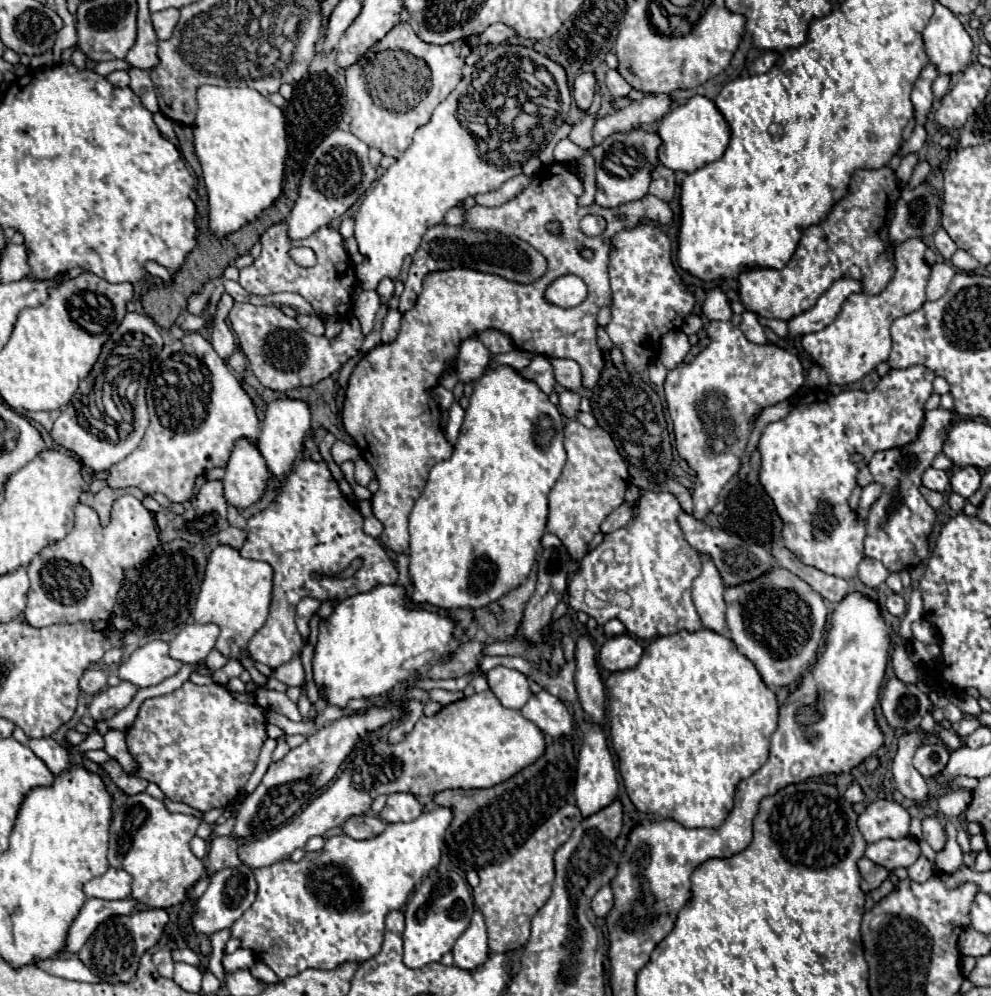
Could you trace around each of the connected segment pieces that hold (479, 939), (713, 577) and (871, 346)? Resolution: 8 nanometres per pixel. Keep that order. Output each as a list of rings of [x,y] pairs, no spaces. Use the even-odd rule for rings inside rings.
[[[477,910],[473,914],[473,920],[469,928],[463,932],[463,936],[453,946],[453,958],[457,968],[473,970],[481,966],[489,958],[489,946],[487,946],[487,930],[485,930],[485,918]]]
[[[701,556],[701,572],[693,580],[693,602],[695,608],[701,616],[701,622],[705,628],[723,634],[727,624],[725,624],[725,600],[723,600],[723,590],[725,584],[721,580],[721,574],[717,572],[717,566],[709,556]]]
[[[905,240],[905,244],[899,244],[895,248],[897,272],[881,294],[851,294],[841,306],[837,318],[827,328],[803,336],[801,342],[805,352],[809,352],[811,358],[827,372],[831,384],[847,386],[851,382],[857,382],[889,358],[891,322],[899,316],[915,312],[925,302],[925,286],[931,274],[931,268],[923,258],[925,250],[927,246],[923,244],[923,240]]]

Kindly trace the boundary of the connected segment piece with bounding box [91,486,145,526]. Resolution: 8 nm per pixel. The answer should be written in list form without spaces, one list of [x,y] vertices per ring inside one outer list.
[[[103,486],[103,488],[93,496],[93,506],[91,506],[91,508],[99,514],[103,526],[109,522],[109,512],[111,512],[113,502],[115,502],[119,496],[123,496],[123,494],[133,494],[133,496],[139,498],[139,500],[145,498],[145,494],[143,494],[139,488],[119,488],[119,490],[115,490],[115,488],[109,488],[109,486]]]

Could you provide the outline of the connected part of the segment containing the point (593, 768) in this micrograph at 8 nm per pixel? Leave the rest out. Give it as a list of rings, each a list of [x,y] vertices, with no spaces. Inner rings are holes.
[[[583,720],[581,724],[583,730],[583,748],[579,754],[579,764],[577,764],[577,782],[575,782],[575,800],[583,816],[591,816],[599,812],[601,808],[609,806],[617,798],[617,772],[613,766],[613,758],[607,748],[605,732],[599,724],[591,720]]]

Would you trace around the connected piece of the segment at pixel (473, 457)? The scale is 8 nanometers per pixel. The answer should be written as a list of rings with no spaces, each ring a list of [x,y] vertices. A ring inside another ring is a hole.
[[[501,364],[495,368],[487,368],[485,374],[475,382],[475,390],[471,396],[471,404],[465,410],[465,420],[461,426],[459,440],[455,444],[453,456],[449,460],[443,460],[435,464],[429,472],[427,486],[421,494],[421,498],[415,502],[411,516],[409,516],[409,534],[411,534],[411,548],[409,548],[409,572],[413,580],[413,602],[417,604],[435,604],[445,610],[455,610],[455,608],[481,608],[487,606],[489,602],[497,602],[505,592],[511,588],[517,588],[523,584],[535,564],[535,554],[537,548],[541,546],[541,536],[545,532],[547,524],[547,496],[553,484],[559,480],[563,464],[565,464],[565,448],[563,448],[563,416],[559,414],[557,406],[549,402],[549,396],[537,388],[533,380],[525,380],[515,368]]]

